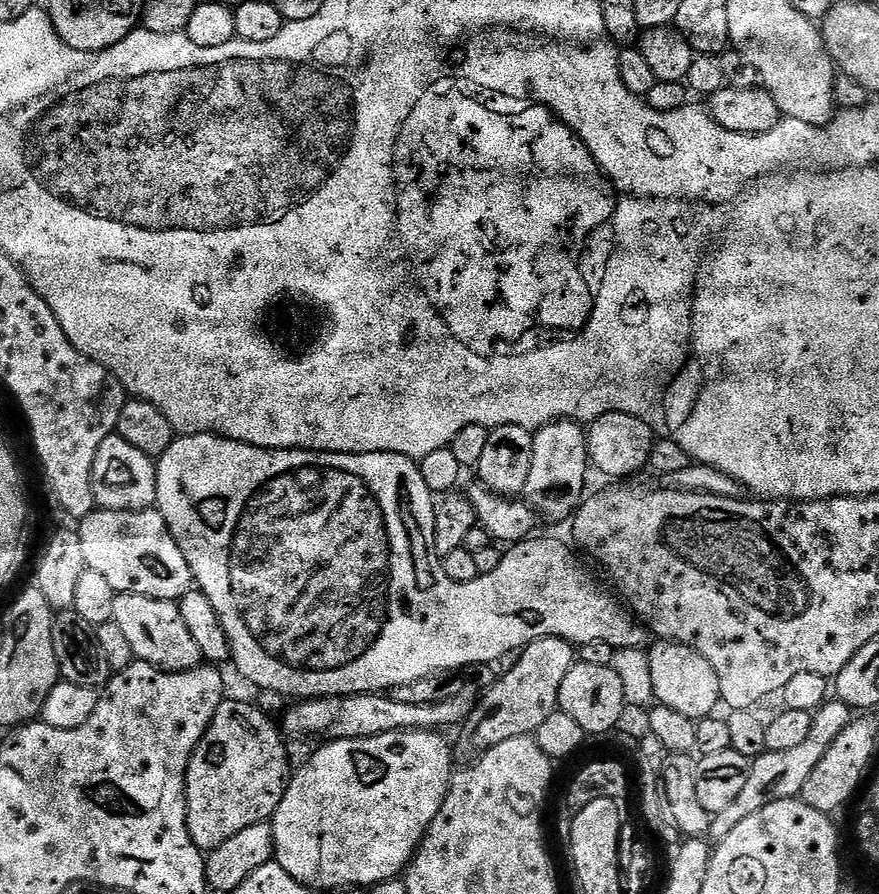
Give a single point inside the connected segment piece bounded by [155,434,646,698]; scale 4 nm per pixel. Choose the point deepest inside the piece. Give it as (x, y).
(322, 566)

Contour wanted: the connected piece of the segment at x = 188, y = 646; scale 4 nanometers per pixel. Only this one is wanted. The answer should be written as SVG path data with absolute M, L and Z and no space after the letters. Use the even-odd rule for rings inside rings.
M121 592L114 602L112 621L124 631L137 661L153 664L164 672L185 672L201 667L204 655L198 650L190 630L186 630L186 622L182 622L177 601Z

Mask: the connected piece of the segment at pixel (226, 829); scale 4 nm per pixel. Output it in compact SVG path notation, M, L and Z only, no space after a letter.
M226 698L218 706L218 710L214 714L214 718L210 722L206 734L198 742L196 749L193 750L192 757L188 763L188 779L186 781L186 795L188 797L188 833L190 834L193 844L199 846L200 849L211 850L222 846L222 842L226 842L226 838L234 838L234 834L246 830L246 826L254 826L255 824L263 824L271 821L272 815L278 810L278 806L282 802L284 792L288 788L290 779L290 768L288 772L288 748L284 745L285 737L282 735L277 721L275 724L268 716L271 715L269 715L265 709L261 708L259 703L252 702L252 704L247 704L244 700Z

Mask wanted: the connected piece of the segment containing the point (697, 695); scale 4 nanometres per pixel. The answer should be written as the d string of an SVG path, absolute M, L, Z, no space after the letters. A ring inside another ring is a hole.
M661 639L660 644L647 649L650 658L650 674L654 677L654 697L659 703L670 706L670 710L678 710L678 714L686 714L686 718L697 722L704 717L711 717L721 703L718 674L706 658L698 650L685 644L677 644L674 640Z

